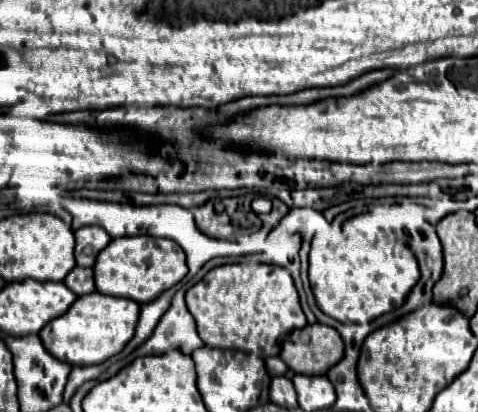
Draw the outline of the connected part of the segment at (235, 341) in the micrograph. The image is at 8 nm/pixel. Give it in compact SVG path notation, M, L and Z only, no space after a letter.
M232 264L214 268L186 292L186 306L206 346L242 350L258 354L260 358L280 354L284 336L290 334L290 330L306 326L292 278L288 270L280 266Z

